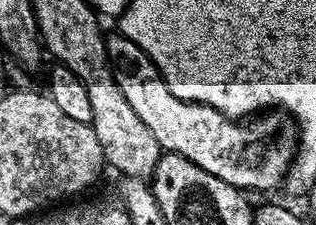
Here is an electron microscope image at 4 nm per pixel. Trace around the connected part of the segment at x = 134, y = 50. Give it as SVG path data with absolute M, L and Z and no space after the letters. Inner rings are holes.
M121 35L106 37L106 55L118 80L120 91L132 103L132 111L144 119L144 127L156 135L156 143L167 153L178 153L184 159L204 167L208 175L224 179L237 189L274 189L283 184L286 172L298 154L298 123L289 113L274 107L249 119L235 120L207 105L185 101L166 86L154 60L132 39Z

